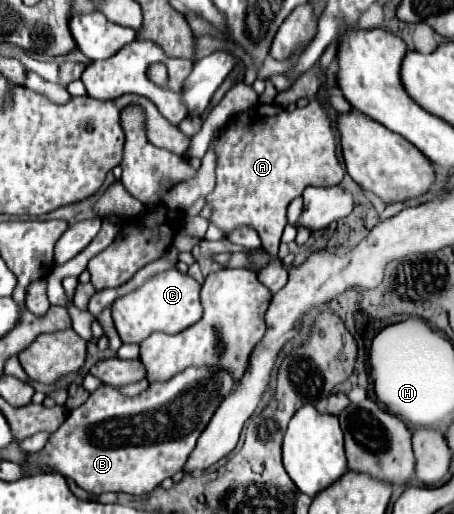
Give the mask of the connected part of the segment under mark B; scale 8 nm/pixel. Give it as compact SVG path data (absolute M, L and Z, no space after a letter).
M188 367L166 383L150 383L148 389L134 397L124 395L116 387L100 385L94 393L90 393L86 403L68 413L58 431L50 435L46 447L40 453L32 453L28 461L36 467L38 473L54 469L64 477L74 479L84 491L94 495L108 491L130 493L138 497L146 495L156 489L164 477L172 477L174 473L182 471L188 455L196 447L200 433L206 429L218 405L232 389L234 377L228 371L218 371L218 367Z

